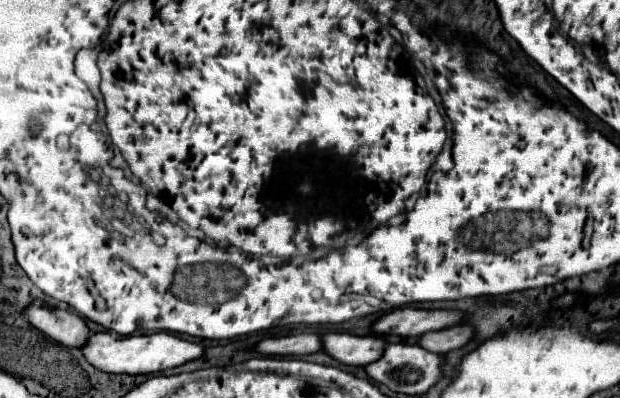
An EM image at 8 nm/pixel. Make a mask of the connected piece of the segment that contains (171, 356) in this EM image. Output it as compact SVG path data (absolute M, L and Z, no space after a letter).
M93 332L87 338L87 348L81 348L81 352L85 360L89 360L95 368L109 374L151 374L151 372L161 372L167 368L181 366L193 358L199 358L203 354L203 346L177 338L167 332L137 334L137 336L125 336L125 338L115 338L113 332Z

